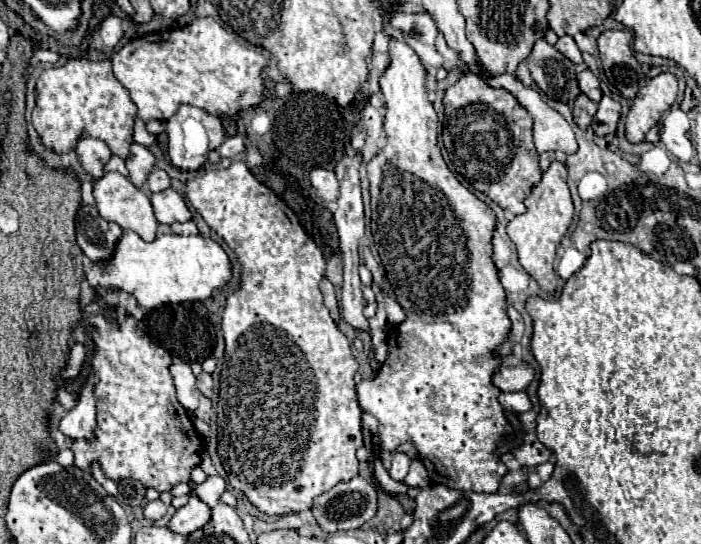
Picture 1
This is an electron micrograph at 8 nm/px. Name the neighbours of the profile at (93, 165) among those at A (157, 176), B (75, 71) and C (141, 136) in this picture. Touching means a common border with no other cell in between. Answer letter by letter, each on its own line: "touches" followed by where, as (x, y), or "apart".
A: apart
B: touches (96, 138)
C: apart

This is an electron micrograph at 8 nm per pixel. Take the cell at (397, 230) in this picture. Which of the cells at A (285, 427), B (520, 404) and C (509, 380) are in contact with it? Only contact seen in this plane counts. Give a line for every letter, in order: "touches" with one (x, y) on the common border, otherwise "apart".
A: touches (358, 399)
B: touches (499, 402)
C: touches (492, 375)

